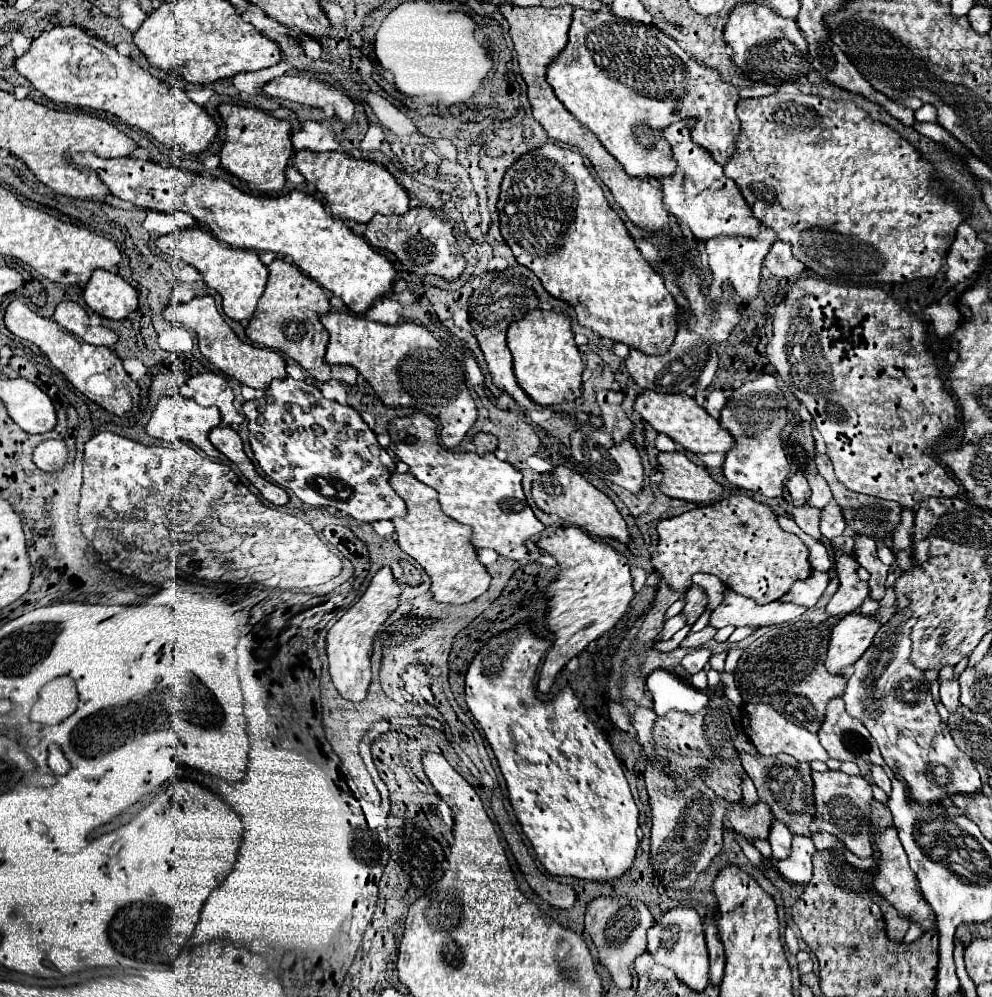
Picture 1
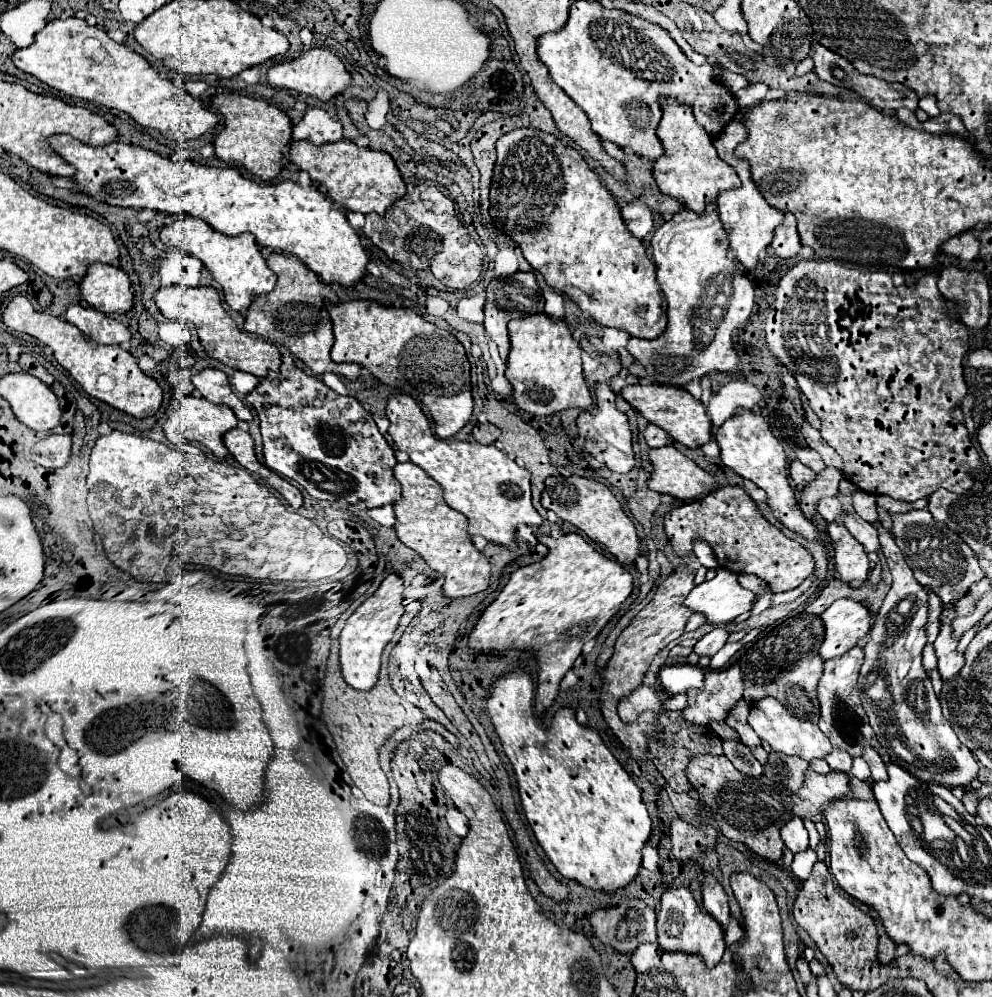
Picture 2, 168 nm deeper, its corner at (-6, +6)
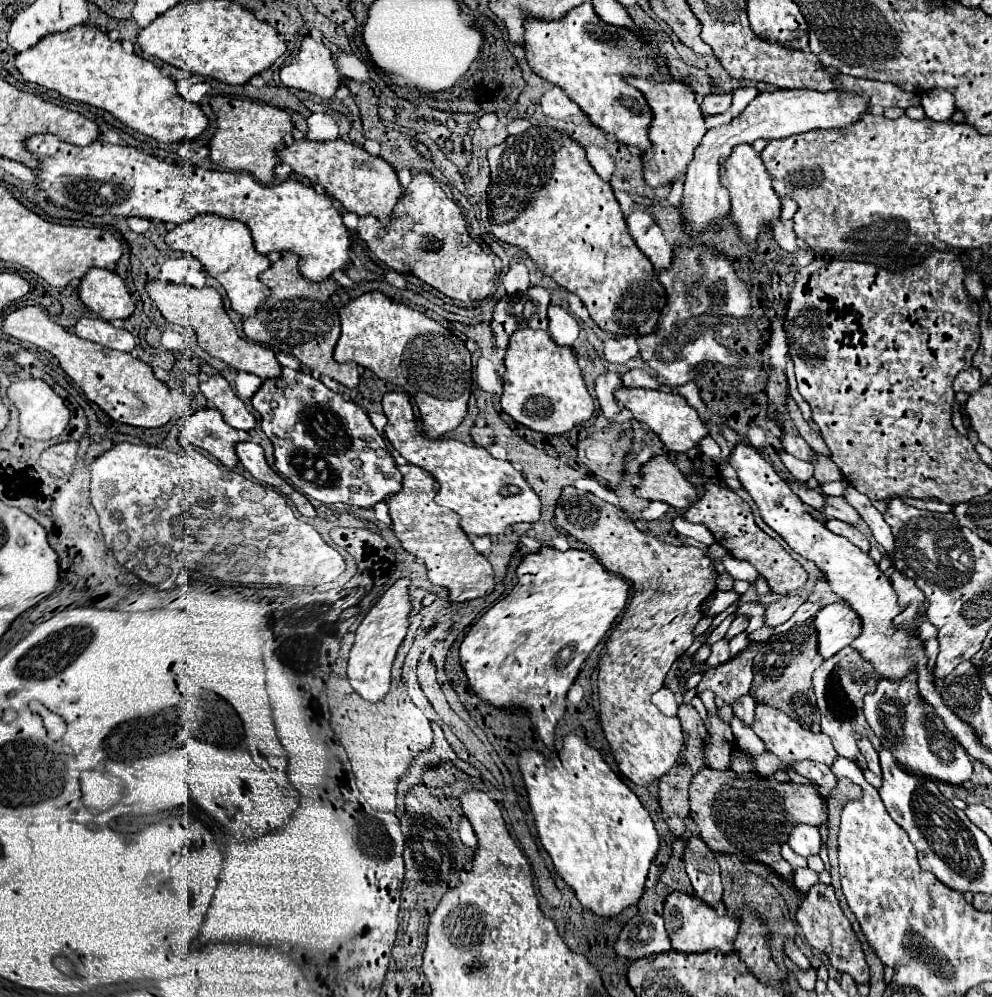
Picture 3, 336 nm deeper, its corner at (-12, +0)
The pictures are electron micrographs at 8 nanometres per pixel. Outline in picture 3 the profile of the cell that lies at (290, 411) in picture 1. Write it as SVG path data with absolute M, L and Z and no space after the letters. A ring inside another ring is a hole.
M284 367L278 377L266 379L266 381L262 383L262 387L260 387L260 389L256 391L256 395L252 397L252 407L260 413L260 417L262 417L262 421L260 421L262 431L266 433L266 437L268 437L268 439L272 441L272 445L274 445L274 457L276 457L274 467L276 467L276 471L278 471L296 491L300 491L302 495L312 497L312 499L316 499L316 501L320 501L320 503L324 503L324 505L330 505L330 503L346 503L346 505L354 505L354 507L374 507L374 505L380 503L380 501L388 501L392 495L396 495L396 493L402 489L402 485L400 485L400 483L402 483L402 473L398 471L392 453L386 449L388 445L386 445L384 437L382 437L382 435L374 429L374 425L370 423L370 417L368 417L356 403L344 399L340 393L330 391L320 379L314 379L312 375L308 375L308 373L304 373L304 371L296 371L296 369Z

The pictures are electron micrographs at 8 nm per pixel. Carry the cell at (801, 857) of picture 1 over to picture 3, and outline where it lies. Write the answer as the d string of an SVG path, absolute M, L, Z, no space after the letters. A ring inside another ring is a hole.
M802 867L802 869L796 869L796 871L794 871L794 885L796 885L802 893L806 893L816 881L818 881L818 873L812 871L810 867Z

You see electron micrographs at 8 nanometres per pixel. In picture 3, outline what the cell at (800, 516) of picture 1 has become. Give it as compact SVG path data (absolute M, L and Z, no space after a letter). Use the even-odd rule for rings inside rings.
M818 455L818 461L814 463L816 467L816 473L814 473L814 479L822 485L826 481L840 481L844 475L842 471L836 467L836 463L824 455Z

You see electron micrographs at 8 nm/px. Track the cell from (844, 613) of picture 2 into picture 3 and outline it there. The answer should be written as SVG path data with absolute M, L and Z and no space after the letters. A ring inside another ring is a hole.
M844 601L820 609L814 617L814 625L820 639L820 655L824 659L848 647L862 633L862 619Z

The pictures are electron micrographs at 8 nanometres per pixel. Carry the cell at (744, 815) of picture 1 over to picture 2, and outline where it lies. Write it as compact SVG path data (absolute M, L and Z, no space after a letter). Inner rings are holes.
M724 755L694 757L694 761L690 761L690 765L686 769L686 775L688 775L692 789L698 793L696 799L714 817L714 821L718 823L718 829L722 831L724 837L744 843L756 855L760 855L768 861L774 861L774 863L778 863L782 859L782 849L778 849L778 847L782 847L780 827L786 825L792 819L792 815L804 817L810 821L822 821L824 809L832 801L838 801L840 797L848 795L848 791L850 791L846 773L832 771L828 775L820 775L820 773L808 769L800 791L792 793L790 789L770 781L766 775L750 777L750 775L740 773L736 767L732 767L732 763Z

